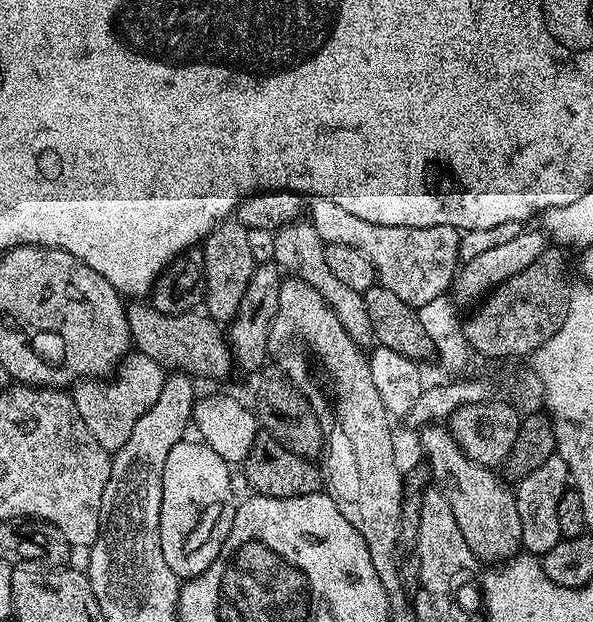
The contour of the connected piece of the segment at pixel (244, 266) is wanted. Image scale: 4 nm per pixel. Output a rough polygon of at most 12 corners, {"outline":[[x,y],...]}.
{"outline":[[235,218],[200,245],[204,311],[236,316],[255,267],[251,233]]}

